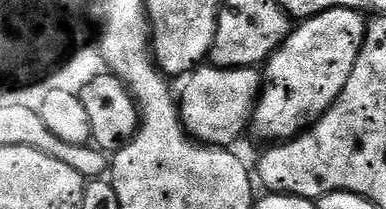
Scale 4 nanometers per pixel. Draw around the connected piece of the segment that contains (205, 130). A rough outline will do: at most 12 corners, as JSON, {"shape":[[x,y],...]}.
{"shape":[[203,64],[179,92],[188,135],[231,148],[265,76]]}

